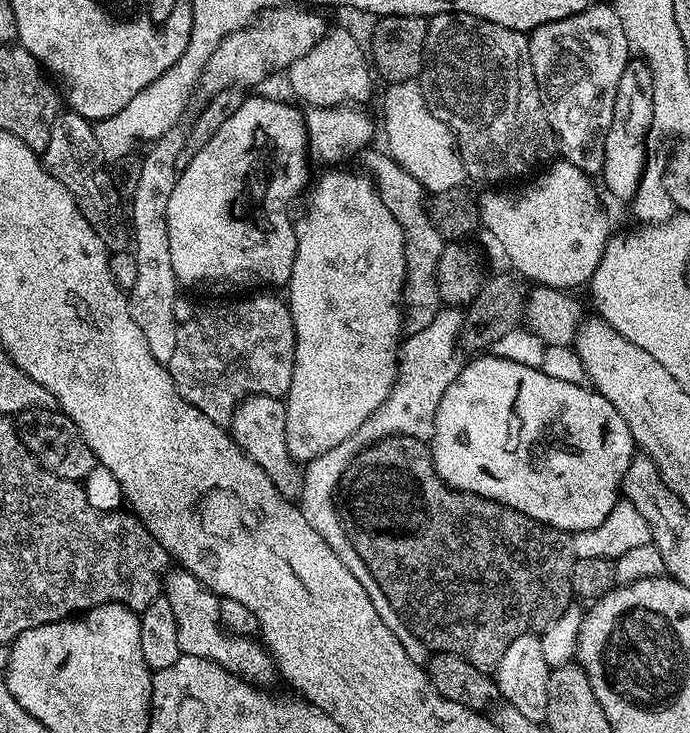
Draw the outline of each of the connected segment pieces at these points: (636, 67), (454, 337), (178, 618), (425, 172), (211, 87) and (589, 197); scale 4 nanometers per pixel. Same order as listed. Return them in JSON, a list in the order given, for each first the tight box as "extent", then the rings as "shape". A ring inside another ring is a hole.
[{"extent":[602,58,654,202],"shape":[[[639,58],[629,59],[626,70],[622,70],[622,82],[616,91],[613,121],[610,122],[604,140],[604,167],[602,177],[608,192],[624,202],[635,196],[640,179],[644,173],[646,155],[644,143],[648,140],[648,132],[653,131],[654,102],[652,101],[652,79],[646,62]]]},{"extent":[298,306,464,573],"shape":[[[444,306],[434,322],[430,322],[430,326],[411,333],[400,345],[396,381],[386,402],[382,402],[382,406],[378,406],[378,410],[374,410],[374,414],[370,414],[370,418],[366,418],[366,422],[362,422],[346,442],[330,446],[326,454],[318,454],[318,458],[307,461],[303,469],[302,483],[298,489],[300,513],[306,518],[306,522],[310,522],[310,526],[314,526],[314,530],[318,530],[318,534],[322,534],[322,538],[326,538],[326,546],[330,546],[330,550],[334,550],[334,554],[338,554],[342,562],[346,562],[351,572],[359,573],[364,563],[362,558],[358,558],[354,546],[350,546],[350,538],[344,529],[342,512],[338,507],[338,489],[346,473],[353,467],[357,452],[367,448],[369,444],[385,440],[388,436],[413,436],[425,442],[431,441],[438,402],[456,381],[456,375],[462,367],[462,360],[456,354],[458,355],[463,322],[464,317],[459,307]]]},{"extent":[162,566,277,680],"shape":[[[179,566],[173,567],[162,577],[162,594],[174,609],[174,622],[178,622],[178,646],[183,655],[209,660],[241,678],[257,676],[260,680],[268,680],[277,675],[275,663],[259,639],[231,636],[224,631],[220,624],[221,597],[194,578],[194,574]]]},{"extent":[384,80,466,193],"shape":[[[407,80],[391,85],[387,91],[384,96],[384,136],[388,139],[388,155],[393,156],[411,176],[418,178],[420,185],[429,193],[461,187],[465,183],[466,173],[456,139],[447,126],[430,114],[419,83]]]},{"extent":[199,7,330,98],"shape":[[[273,7],[242,30],[227,36],[218,46],[218,50],[210,54],[210,62],[206,62],[200,75],[199,95],[211,98],[230,88],[252,90],[248,88],[262,83],[275,72],[283,73],[291,68],[294,62],[298,62],[298,58],[302,58],[302,54],[310,54],[310,50],[314,50],[314,46],[329,35],[329,32],[330,24],[316,12]]]},{"extent":[479,159,608,290],"shape":[[[557,159],[536,175],[524,182],[529,184],[521,183],[516,186],[521,188],[516,188],[513,192],[488,192],[484,197],[479,197],[483,231],[488,231],[500,243],[500,248],[508,255],[509,262],[526,279],[532,280],[528,282],[535,282],[545,288],[576,290],[572,288],[578,287],[579,284],[587,285],[591,281],[604,248],[608,245],[608,216],[596,197],[595,186],[588,181],[591,180],[589,173],[572,165],[569,160]]]}]

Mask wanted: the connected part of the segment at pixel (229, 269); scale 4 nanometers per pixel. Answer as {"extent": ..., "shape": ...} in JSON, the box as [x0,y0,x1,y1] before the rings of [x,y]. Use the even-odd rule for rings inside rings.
{"extent":[166,95,309,294],"shape":[[[249,95],[243,102],[240,103],[238,110],[234,110],[234,114],[230,114],[230,118],[226,118],[226,122],[222,122],[222,126],[218,126],[218,130],[214,134],[214,138],[210,138],[210,142],[206,142],[206,146],[202,146],[202,150],[198,150],[198,154],[194,154],[194,158],[190,161],[187,161],[187,163],[185,163],[183,167],[179,169],[176,178],[176,185],[174,186],[174,194],[170,194],[170,202],[166,206],[166,226],[168,227],[168,233],[170,234],[170,266],[176,275],[177,285],[184,287],[185,284],[185,286],[188,288],[213,288],[213,290],[216,291],[216,294],[236,294],[239,293],[236,292],[239,290],[239,288],[248,288],[244,290],[280,290],[283,289],[285,285],[287,285],[288,280],[292,276],[292,271],[294,270],[294,258],[296,257],[296,230],[293,221],[291,219],[288,221],[288,203],[290,203],[291,200],[295,198],[296,192],[302,191],[301,193],[303,193],[305,191],[306,185],[309,183],[309,157],[306,155],[307,147],[308,131],[304,125],[304,112],[301,111],[301,109],[296,109],[292,104],[287,104],[287,102],[284,100],[271,100],[271,98],[268,96]]]}

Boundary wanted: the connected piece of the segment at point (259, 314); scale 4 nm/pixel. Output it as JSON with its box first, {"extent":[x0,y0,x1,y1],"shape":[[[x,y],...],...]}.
{"extent":[166,294,296,426],"shape":[[[248,294],[245,300],[236,300],[240,298],[216,298],[213,304],[191,304],[184,298],[177,299],[174,306],[174,318],[176,319],[176,337],[174,338],[174,354],[170,358],[170,362],[166,365],[168,372],[172,376],[174,386],[178,390],[178,394],[190,406],[194,406],[198,411],[210,418],[210,422],[221,426],[227,425],[232,419],[232,412],[237,404],[246,396],[279,396],[287,397],[290,390],[290,382],[292,381],[292,371],[294,370],[294,362],[296,361],[296,327],[292,321],[292,311],[288,309],[287,303],[283,299],[280,300],[276,294]]]}

